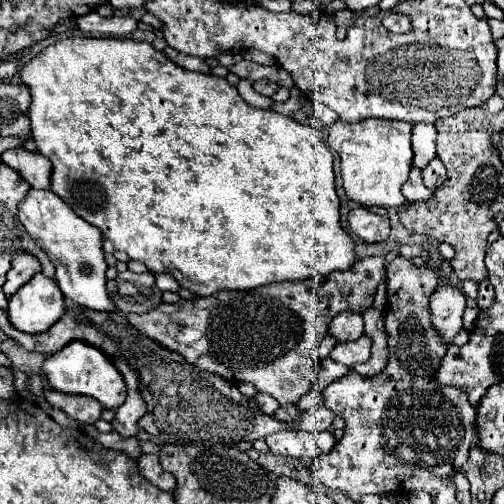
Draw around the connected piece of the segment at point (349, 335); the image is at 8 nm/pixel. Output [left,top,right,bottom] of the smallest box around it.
[329,311,363,341]

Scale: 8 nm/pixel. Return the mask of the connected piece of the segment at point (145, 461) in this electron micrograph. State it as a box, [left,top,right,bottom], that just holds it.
[137,453,175,491]

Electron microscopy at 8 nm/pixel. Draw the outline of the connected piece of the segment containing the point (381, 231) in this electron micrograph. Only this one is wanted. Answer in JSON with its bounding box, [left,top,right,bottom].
[347,207,389,243]

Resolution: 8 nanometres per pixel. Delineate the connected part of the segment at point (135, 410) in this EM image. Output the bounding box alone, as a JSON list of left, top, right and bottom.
[111,365,145,437]

